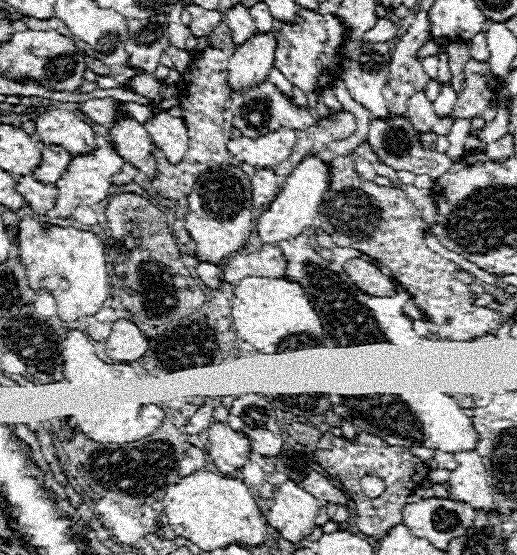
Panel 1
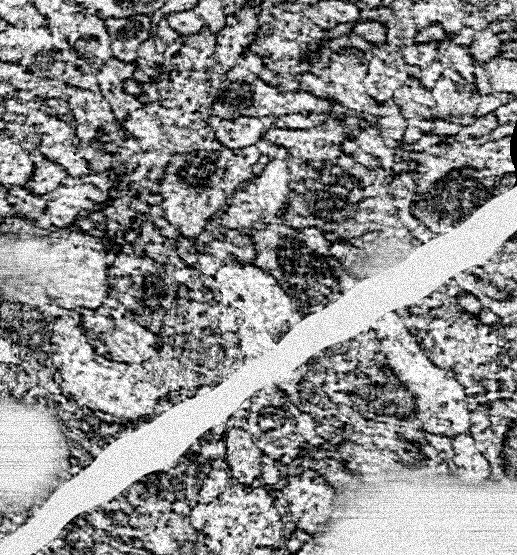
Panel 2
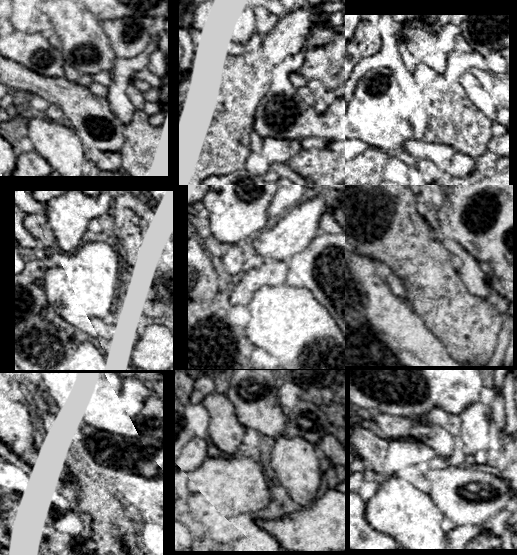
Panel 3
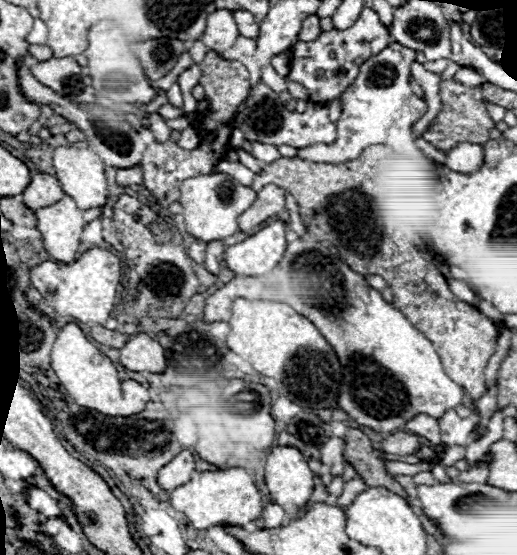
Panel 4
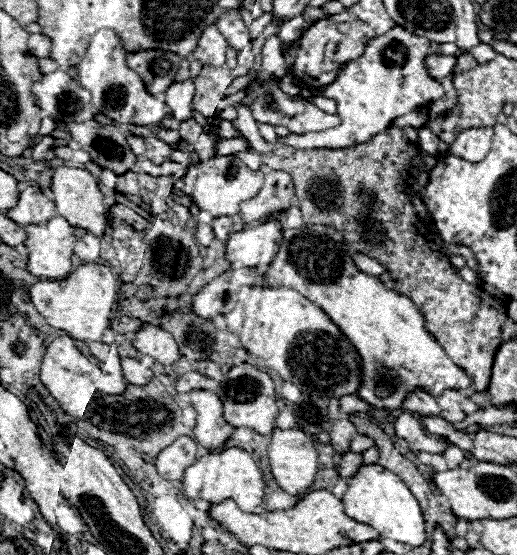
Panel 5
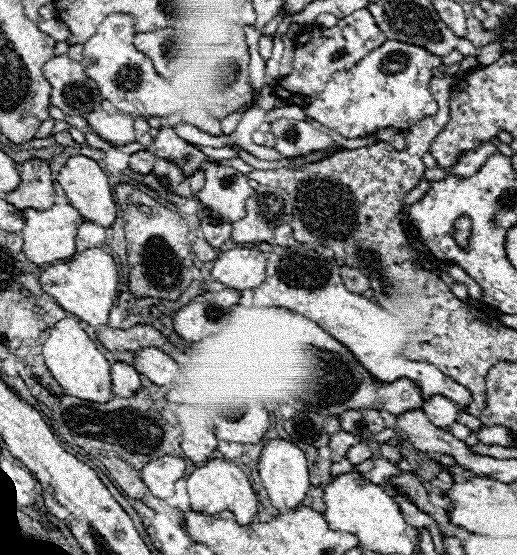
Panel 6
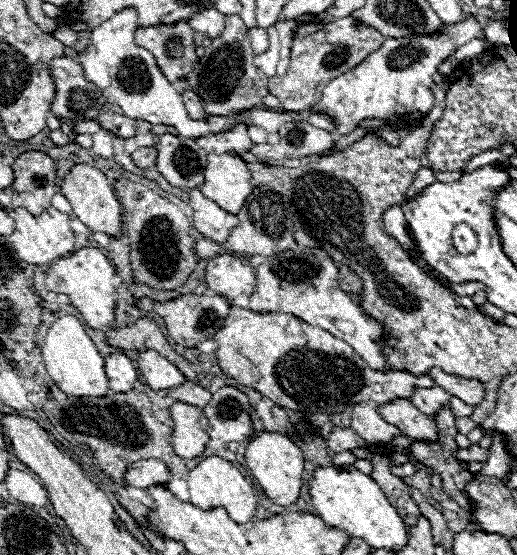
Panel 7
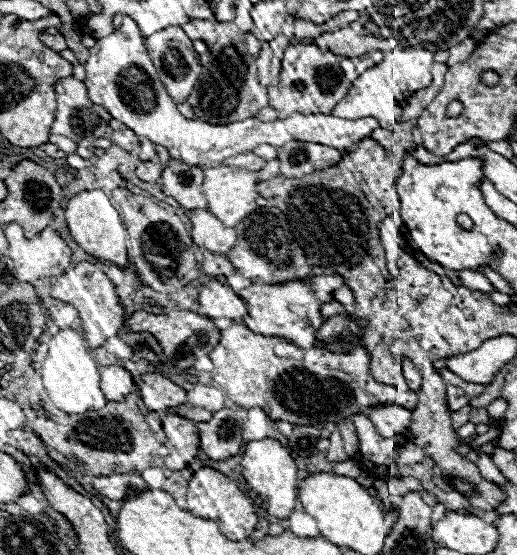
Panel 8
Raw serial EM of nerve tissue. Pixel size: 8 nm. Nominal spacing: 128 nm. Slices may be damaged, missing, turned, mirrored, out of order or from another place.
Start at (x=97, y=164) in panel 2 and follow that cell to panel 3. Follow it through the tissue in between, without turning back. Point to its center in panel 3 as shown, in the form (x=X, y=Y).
(x=109, y=162)

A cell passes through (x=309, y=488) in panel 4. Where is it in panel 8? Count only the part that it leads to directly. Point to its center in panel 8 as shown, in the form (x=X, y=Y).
(x=271, y=473)

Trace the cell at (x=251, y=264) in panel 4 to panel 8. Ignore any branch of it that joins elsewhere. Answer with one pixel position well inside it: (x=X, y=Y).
(x=217, y=301)

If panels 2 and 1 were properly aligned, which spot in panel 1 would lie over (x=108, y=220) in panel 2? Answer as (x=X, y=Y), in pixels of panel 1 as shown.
(x=111, y=208)

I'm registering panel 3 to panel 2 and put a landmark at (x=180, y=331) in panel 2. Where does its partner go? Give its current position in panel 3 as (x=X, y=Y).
(x=196, y=324)

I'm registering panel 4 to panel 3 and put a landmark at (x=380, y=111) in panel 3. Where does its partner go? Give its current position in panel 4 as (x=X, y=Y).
(x=381, y=103)

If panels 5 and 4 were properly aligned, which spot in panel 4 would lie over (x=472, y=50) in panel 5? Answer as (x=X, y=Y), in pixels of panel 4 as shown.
(x=466, y=65)

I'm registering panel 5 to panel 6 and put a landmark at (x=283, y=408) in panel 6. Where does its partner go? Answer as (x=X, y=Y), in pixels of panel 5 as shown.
(x=289, y=393)

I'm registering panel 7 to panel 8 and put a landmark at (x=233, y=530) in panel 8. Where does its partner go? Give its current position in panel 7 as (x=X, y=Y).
(x=233, y=514)

